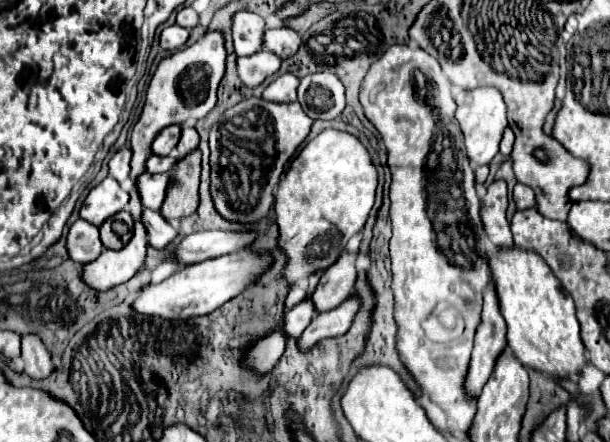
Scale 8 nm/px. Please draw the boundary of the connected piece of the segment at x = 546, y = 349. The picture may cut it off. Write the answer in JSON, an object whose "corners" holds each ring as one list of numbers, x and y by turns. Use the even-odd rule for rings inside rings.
{"corners":[[517,246,497,248,497,252,487,258,499,310,507,324,507,344,517,354,519,362,551,378,567,378,569,374,577,374,585,364,585,346,579,336,575,302,563,290,545,260,537,256,537,252]]}

